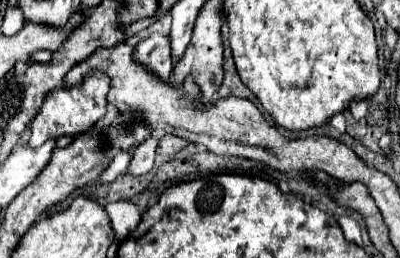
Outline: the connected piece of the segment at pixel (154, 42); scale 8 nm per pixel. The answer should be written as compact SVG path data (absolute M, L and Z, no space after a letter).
M154 33L148 39L140 41L134 49L134 61L146 65L146 69L156 75L160 81L172 81L172 57L170 57L170 37Z

